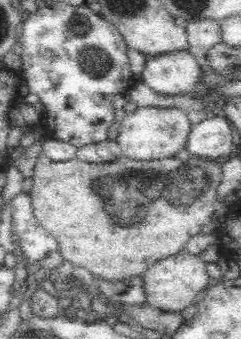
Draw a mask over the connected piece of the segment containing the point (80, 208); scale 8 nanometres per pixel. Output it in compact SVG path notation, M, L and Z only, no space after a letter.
M44 153L40 154L33 166L33 185L28 192L33 209L34 217L44 228L44 231L53 237L58 243L58 251L62 253L64 260L68 260L74 266L82 266L92 274L99 274L107 279L129 278L130 275L139 274L140 276L157 261L164 258L175 256L180 253L188 242L188 239L200 234L201 228L213 223L213 212L215 212L215 202L220 199L218 194L219 184L223 178L223 163L225 159L211 159L204 157L191 158L165 158L163 161L133 161L127 157L121 157L114 162L87 163L78 159L67 160L64 162L53 162Z

